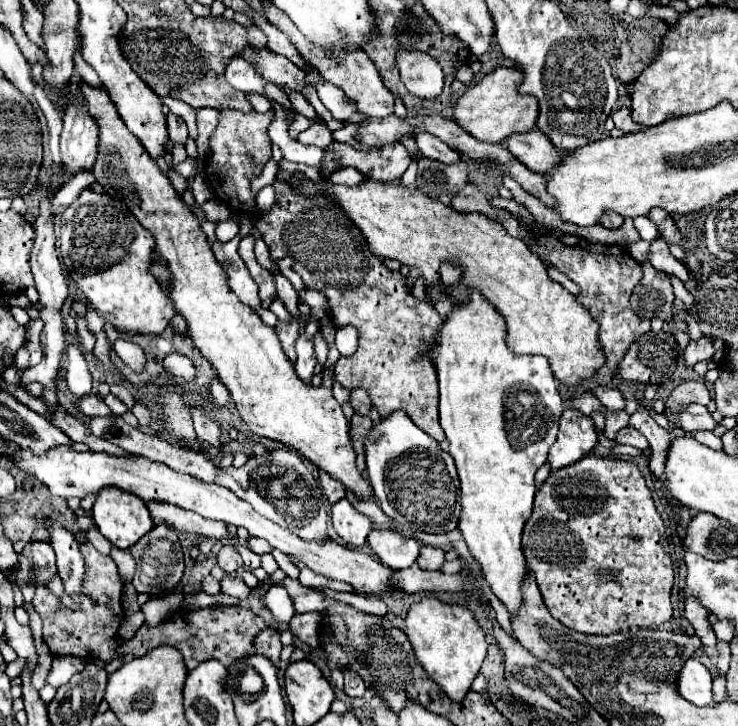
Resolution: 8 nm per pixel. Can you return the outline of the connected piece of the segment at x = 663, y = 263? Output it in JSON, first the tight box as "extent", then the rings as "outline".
{"extent":[648,236,692,282],"outline":[[[658,236],[658,238],[654,238],[654,240],[650,242],[650,252],[648,252],[648,254],[650,254],[650,256],[648,256],[650,264],[656,266],[658,270],[672,272],[672,274],[678,276],[682,282],[688,282],[688,280],[692,278],[690,272],[688,272],[688,268],[670,254],[670,248],[668,248],[668,244],[666,244],[666,240],[664,240],[662,236]]]}

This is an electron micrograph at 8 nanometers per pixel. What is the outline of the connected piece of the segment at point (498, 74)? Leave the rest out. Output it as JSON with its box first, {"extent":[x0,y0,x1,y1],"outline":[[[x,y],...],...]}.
{"extent":[452,68,538,142],"outline":[[[496,68],[456,100],[452,106],[454,120],[460,128],[464,128],[480,142],[502,142],[514,132],[530,132],[538,118],[538,102],[516,92],[516,86],[520,86],[520,82],[522,72],[518,68]]]}

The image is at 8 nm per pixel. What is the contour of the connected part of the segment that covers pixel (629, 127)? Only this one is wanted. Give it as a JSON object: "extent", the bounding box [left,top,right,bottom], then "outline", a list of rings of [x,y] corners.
{"extent":[612,107,644,132],"outline":[[[622,107],[612,114],[612,120],[616,124],[616,128],[624,130],[624,132],[638,132],[644,130],[644,126],[638,126],[636,122],[632,122],[631,108]]]}

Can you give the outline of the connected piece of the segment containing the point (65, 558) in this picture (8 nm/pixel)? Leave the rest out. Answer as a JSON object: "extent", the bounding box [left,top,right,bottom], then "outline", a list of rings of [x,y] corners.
{"extent":[52,526,86,596],"outline":[[[52,526],[52,548],[56,552],[58,576],[62,578],[66,594],[76,596],[78,592],[82,592],[86,578],[80,544],[74,540],[74,536],[68,530],[62,530],[60,526]]]}

